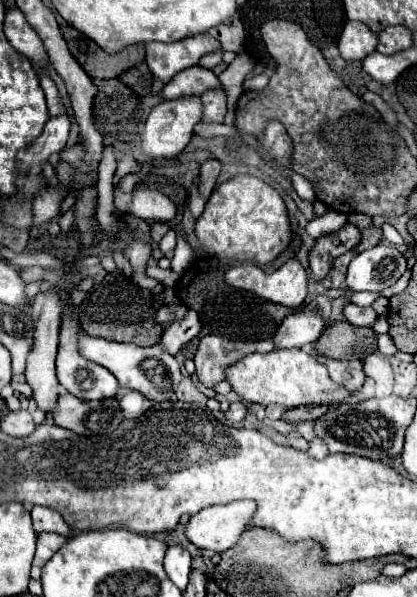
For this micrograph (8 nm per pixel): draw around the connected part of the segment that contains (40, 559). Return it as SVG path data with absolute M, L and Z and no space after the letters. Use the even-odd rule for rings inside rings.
M39 534L37 536L37 552L33 558L33 566L31 566L31 578L39 580L41 578L41 570L43 566L51 560L51 556L67 542L65 536L61 534Z

